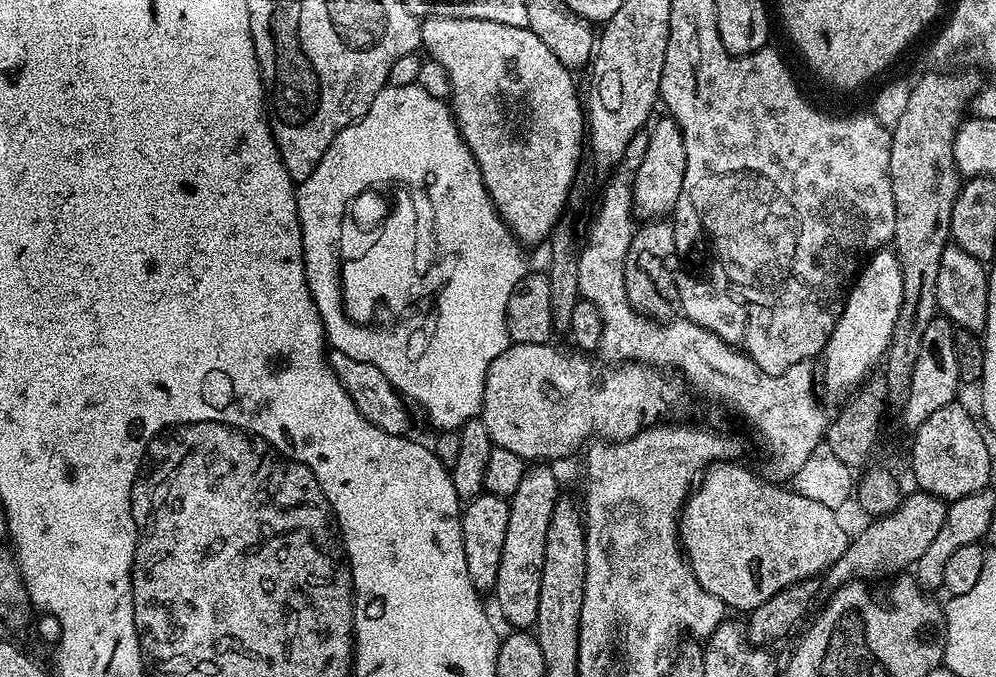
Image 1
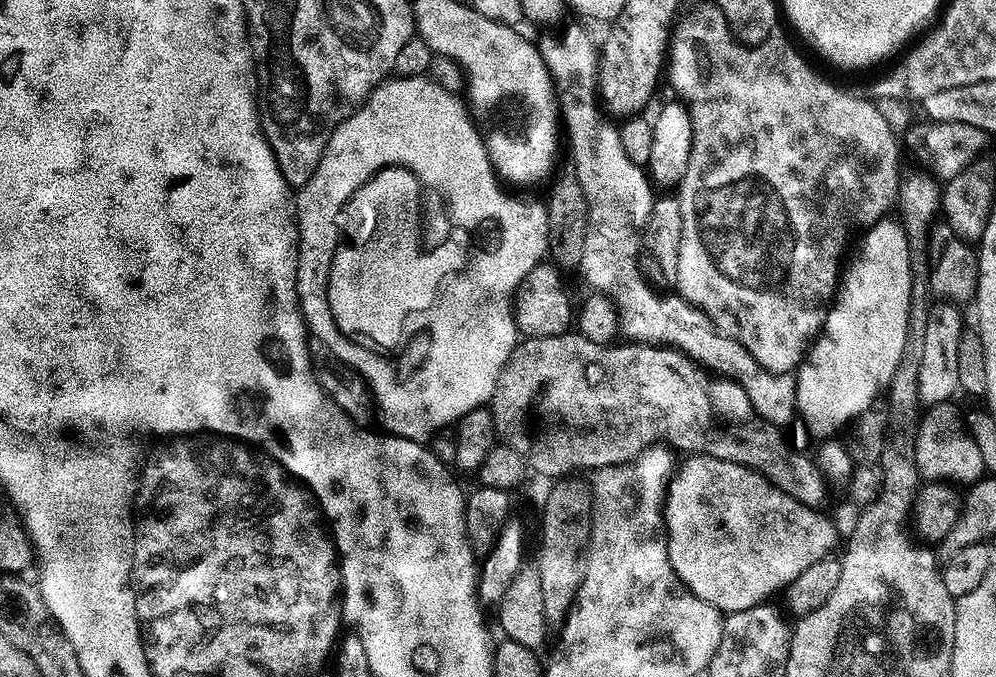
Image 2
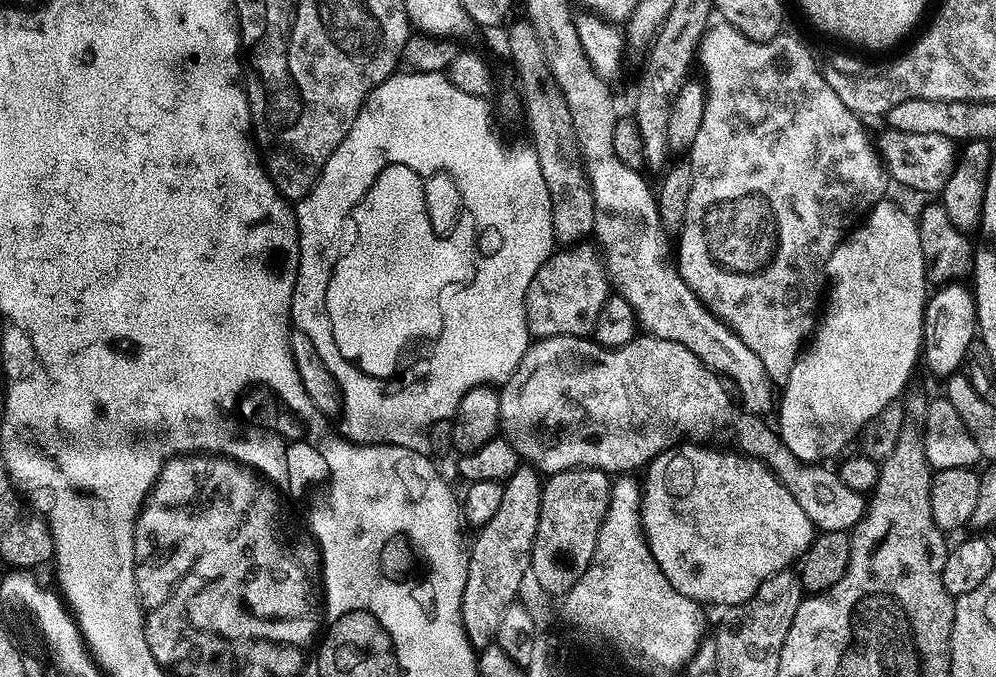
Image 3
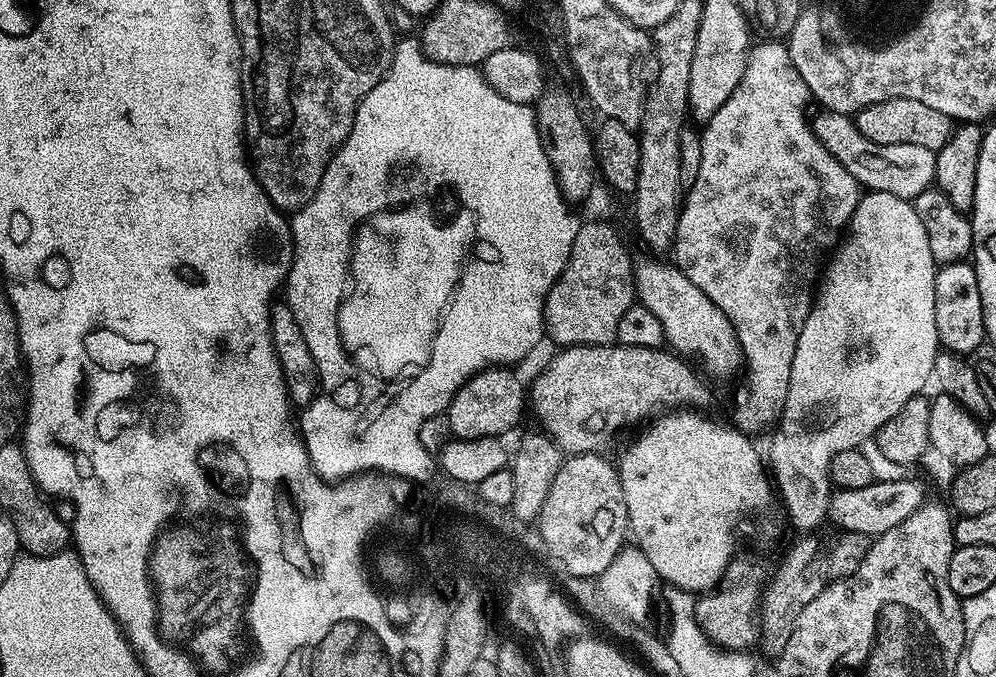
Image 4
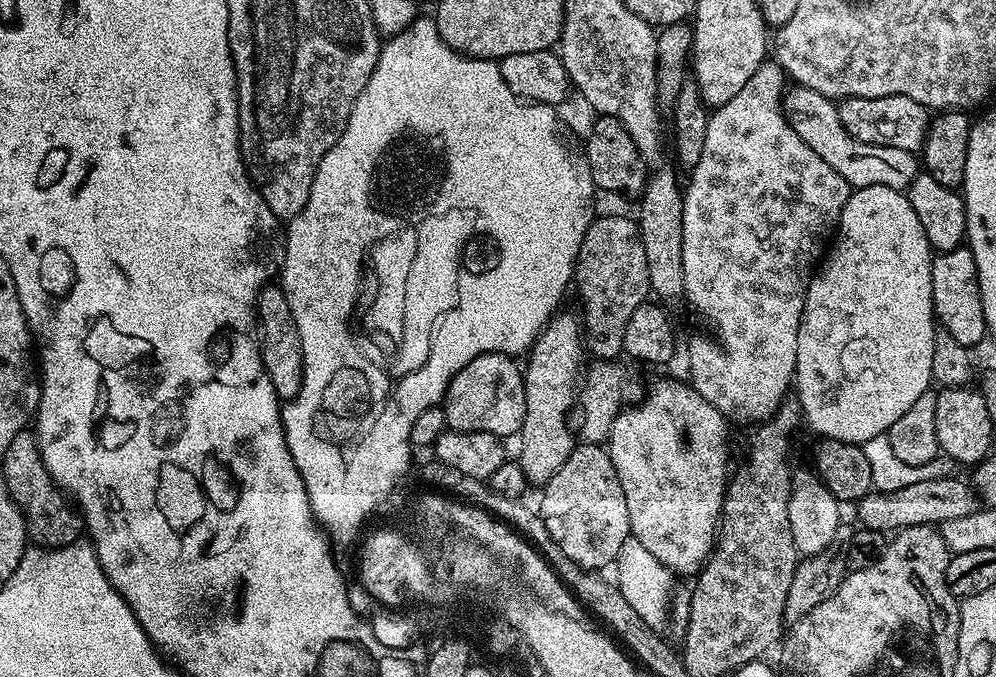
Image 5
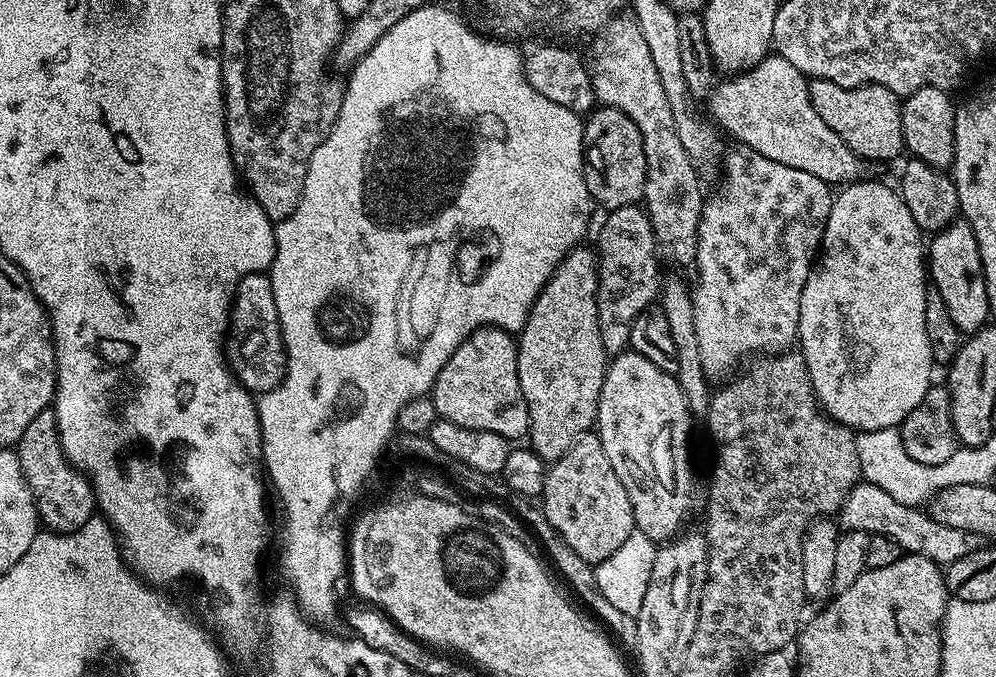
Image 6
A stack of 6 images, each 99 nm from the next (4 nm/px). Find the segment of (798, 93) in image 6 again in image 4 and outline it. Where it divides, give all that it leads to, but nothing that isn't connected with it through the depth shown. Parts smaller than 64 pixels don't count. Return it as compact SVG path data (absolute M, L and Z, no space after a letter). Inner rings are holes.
M820 110L817 116L815 113L812 125L826 150L830 150L838 163L865 189L913 201L918 194L933 187L936 179L936 154L926 146L870 142L860 135L853 117L843 112Z

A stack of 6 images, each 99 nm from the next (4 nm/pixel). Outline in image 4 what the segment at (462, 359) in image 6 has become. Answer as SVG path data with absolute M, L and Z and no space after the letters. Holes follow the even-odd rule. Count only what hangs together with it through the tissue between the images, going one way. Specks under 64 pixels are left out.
M493 366L470 376L448 404L446 415L450 418L450 430L457 440L503 437L526 412L526 388L520 385L513 369L508 366Z

